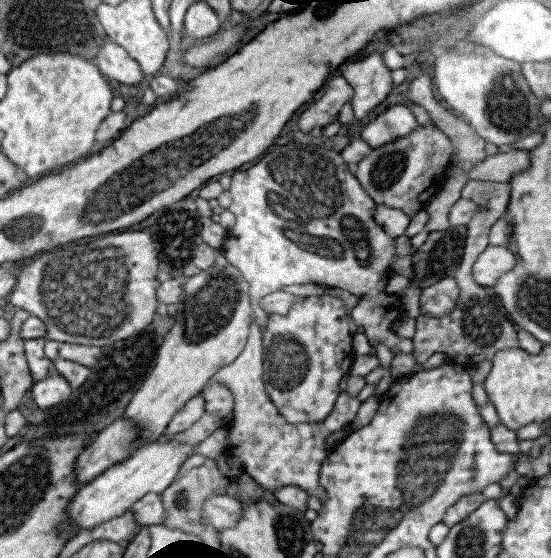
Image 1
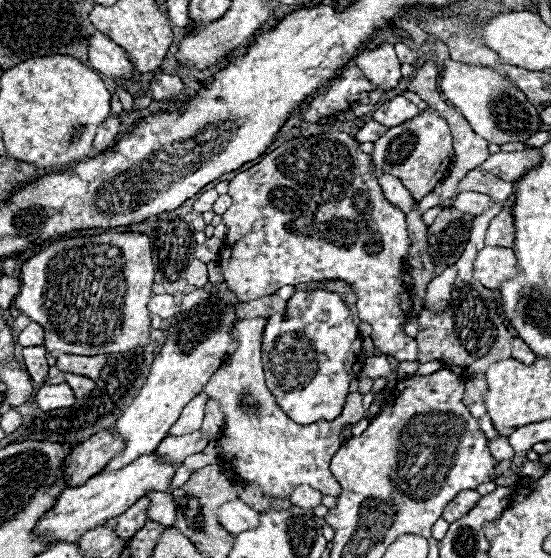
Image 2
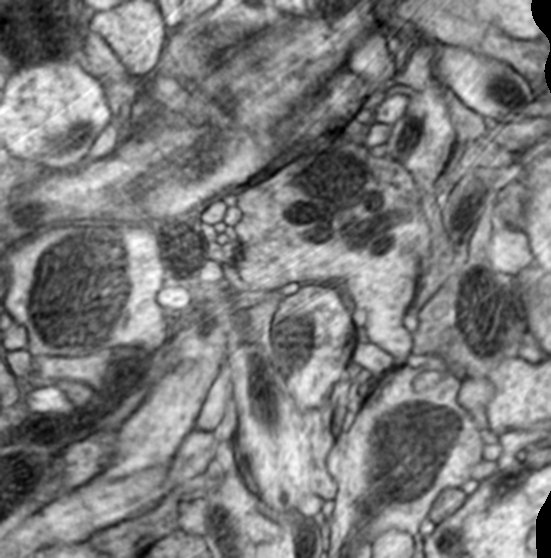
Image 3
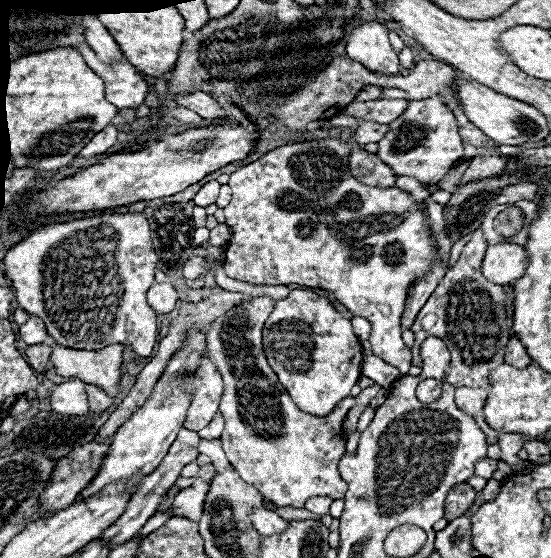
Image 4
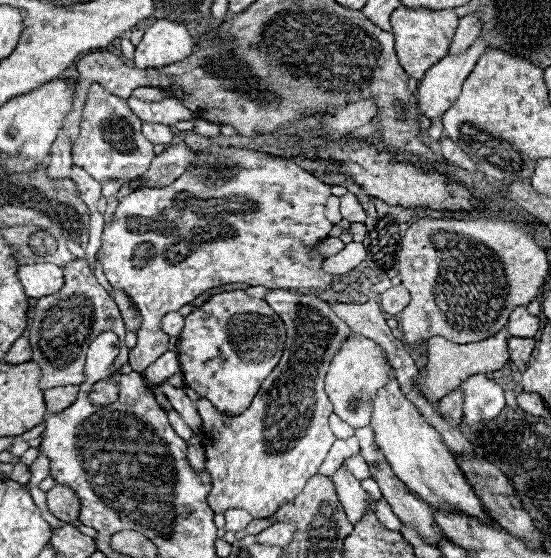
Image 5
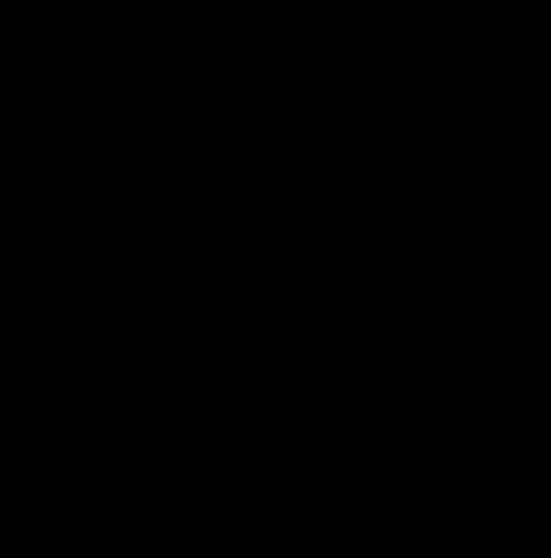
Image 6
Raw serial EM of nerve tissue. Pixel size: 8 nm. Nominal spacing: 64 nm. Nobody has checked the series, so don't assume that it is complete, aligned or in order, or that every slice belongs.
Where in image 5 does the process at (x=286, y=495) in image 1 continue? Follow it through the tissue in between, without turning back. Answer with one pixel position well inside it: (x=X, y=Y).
(x=235, y=520)

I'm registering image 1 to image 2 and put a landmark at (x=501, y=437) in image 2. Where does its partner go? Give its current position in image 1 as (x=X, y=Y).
(x=508, y=431)

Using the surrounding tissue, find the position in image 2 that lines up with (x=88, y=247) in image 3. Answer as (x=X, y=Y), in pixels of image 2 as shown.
(x=90, y=250)

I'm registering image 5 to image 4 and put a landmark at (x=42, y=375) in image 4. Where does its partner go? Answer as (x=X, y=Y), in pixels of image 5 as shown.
(x=514, y=371)

